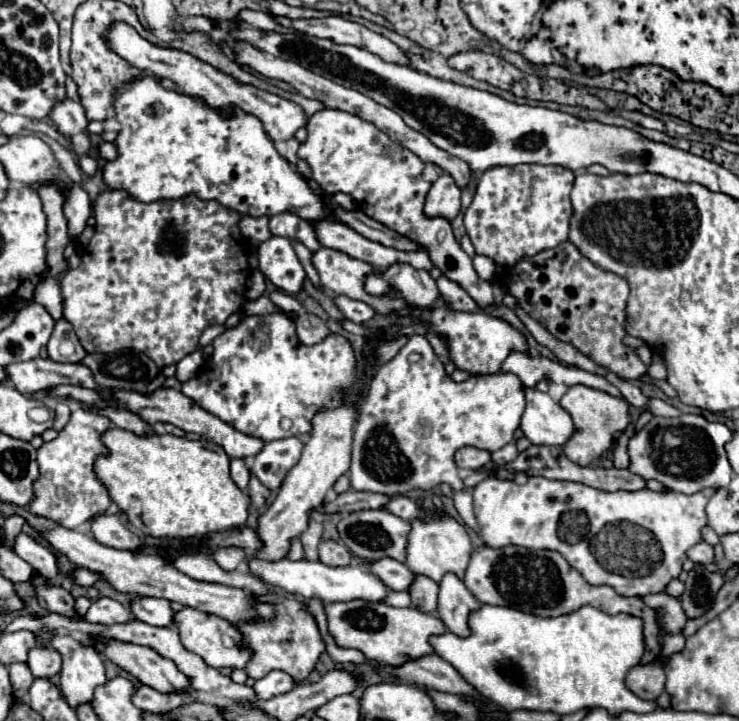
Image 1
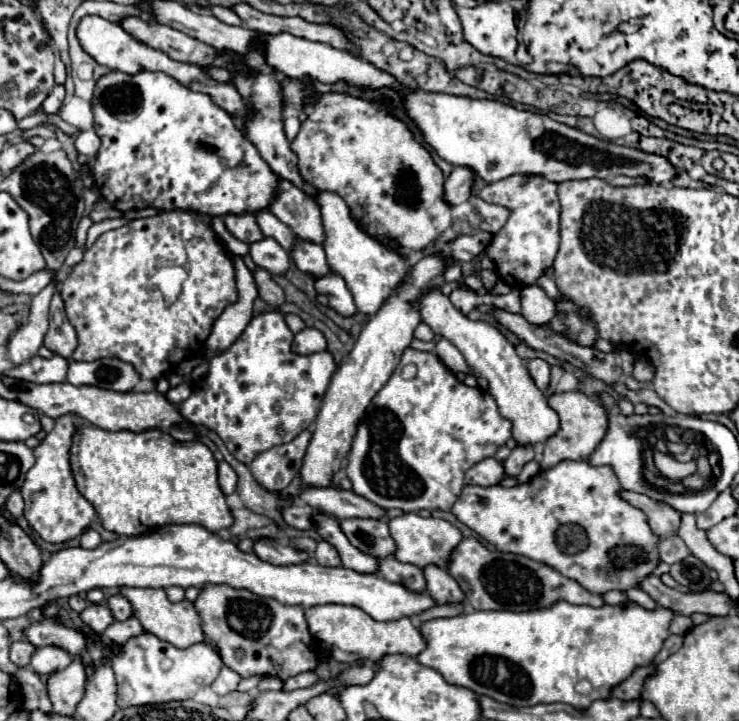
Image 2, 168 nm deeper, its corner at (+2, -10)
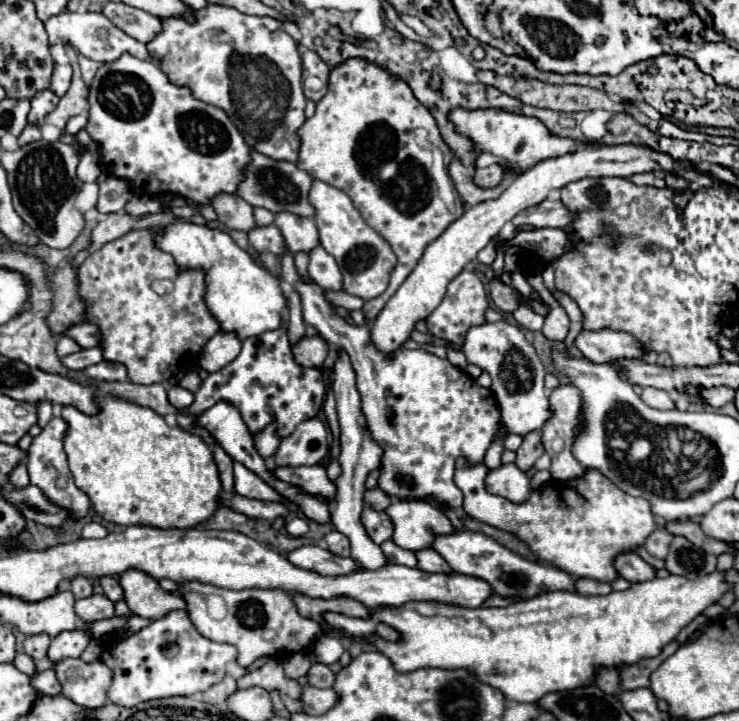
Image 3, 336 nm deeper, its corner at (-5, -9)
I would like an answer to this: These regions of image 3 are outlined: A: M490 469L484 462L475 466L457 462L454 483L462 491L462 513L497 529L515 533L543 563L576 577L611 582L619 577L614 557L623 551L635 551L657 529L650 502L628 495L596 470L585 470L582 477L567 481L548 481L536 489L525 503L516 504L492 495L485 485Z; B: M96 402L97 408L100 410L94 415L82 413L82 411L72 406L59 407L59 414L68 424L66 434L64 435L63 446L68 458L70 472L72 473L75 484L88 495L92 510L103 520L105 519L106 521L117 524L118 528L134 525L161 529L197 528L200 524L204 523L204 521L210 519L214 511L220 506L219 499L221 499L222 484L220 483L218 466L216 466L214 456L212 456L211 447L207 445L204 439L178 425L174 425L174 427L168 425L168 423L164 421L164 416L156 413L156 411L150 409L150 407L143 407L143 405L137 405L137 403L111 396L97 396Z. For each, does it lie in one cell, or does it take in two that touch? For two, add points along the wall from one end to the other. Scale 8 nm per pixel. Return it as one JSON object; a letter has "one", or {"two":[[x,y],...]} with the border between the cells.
{"A":"one","B":"one"}

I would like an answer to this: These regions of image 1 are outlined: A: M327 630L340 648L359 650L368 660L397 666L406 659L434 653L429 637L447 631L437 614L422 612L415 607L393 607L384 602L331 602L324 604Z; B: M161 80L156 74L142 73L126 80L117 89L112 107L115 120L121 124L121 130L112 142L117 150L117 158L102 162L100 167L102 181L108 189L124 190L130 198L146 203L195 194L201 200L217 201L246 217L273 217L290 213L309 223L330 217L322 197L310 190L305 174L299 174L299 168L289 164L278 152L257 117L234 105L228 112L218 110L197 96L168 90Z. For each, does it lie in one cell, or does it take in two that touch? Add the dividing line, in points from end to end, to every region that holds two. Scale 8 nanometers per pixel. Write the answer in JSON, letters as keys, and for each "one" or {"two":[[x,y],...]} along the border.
{"A":"one","B":"one"}

